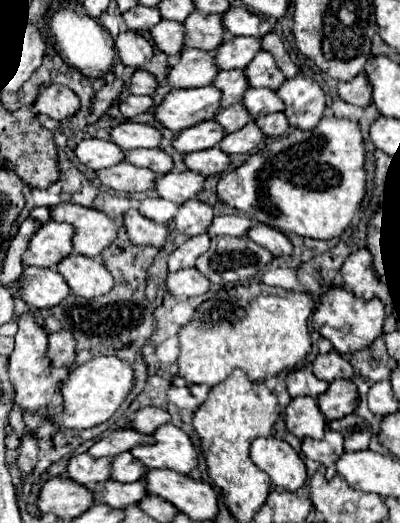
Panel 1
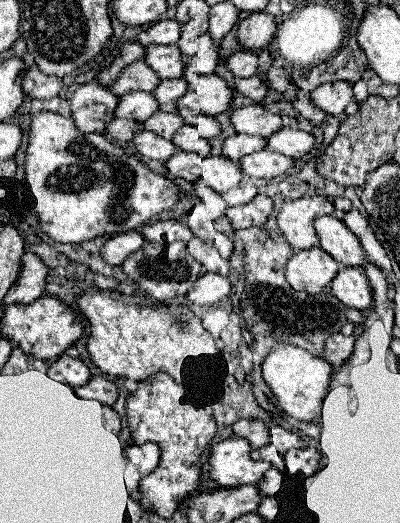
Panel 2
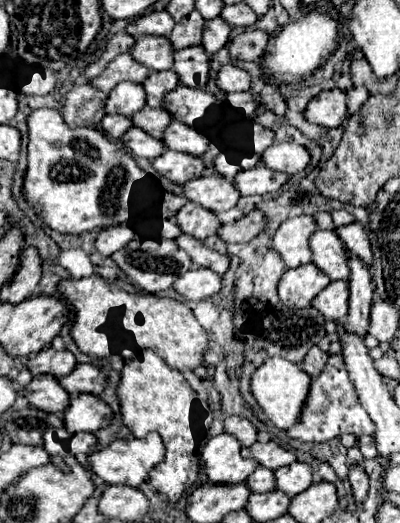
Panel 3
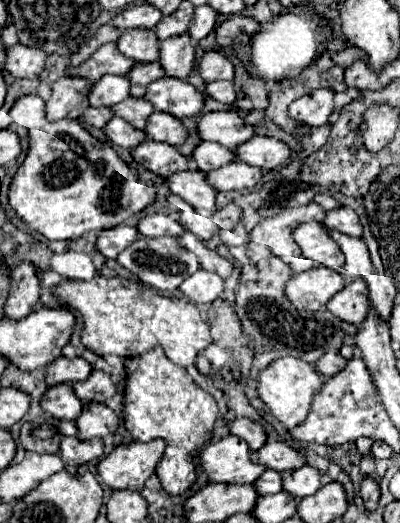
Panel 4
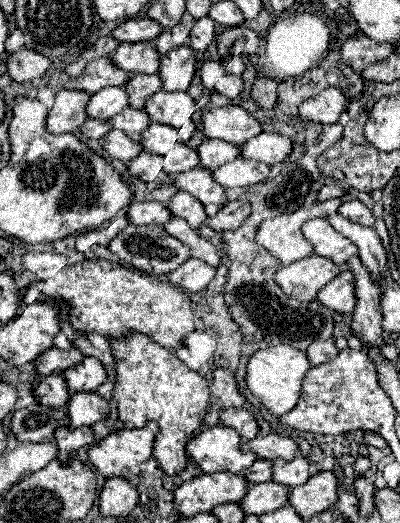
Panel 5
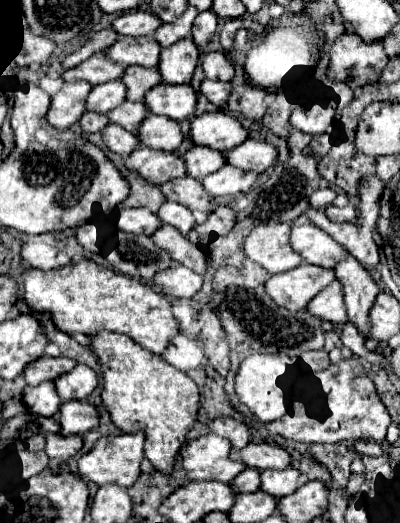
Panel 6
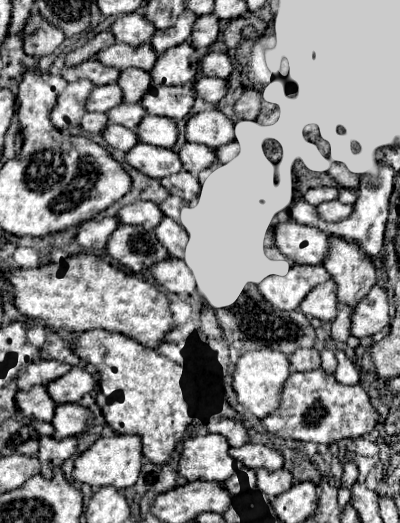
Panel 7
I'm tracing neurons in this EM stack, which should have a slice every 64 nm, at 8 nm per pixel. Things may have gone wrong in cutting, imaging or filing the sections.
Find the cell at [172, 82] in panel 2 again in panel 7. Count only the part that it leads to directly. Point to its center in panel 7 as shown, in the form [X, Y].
[135, 83]

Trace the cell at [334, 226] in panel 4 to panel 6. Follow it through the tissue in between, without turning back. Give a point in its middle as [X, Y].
[334, 213]

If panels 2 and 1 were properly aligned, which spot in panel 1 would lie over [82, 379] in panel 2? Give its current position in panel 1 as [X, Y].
[322, 374]

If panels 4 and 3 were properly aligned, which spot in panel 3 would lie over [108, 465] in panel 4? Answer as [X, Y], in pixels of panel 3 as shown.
[98, 460]

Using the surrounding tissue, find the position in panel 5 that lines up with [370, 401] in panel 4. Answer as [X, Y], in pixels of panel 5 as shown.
[365, 389]

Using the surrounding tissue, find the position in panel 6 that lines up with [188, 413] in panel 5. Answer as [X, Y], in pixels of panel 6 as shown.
[183, 421]

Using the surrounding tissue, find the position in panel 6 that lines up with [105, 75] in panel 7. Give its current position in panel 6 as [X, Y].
[101, 74]

